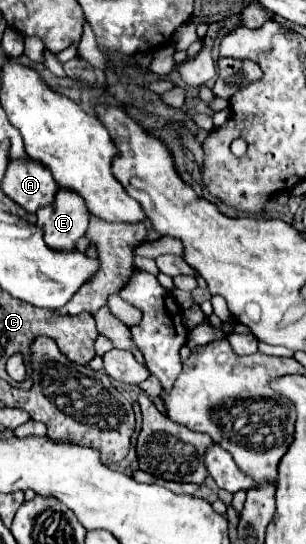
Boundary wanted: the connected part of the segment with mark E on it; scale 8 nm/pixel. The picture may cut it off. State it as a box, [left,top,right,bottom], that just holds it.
[37,188,89,252]

